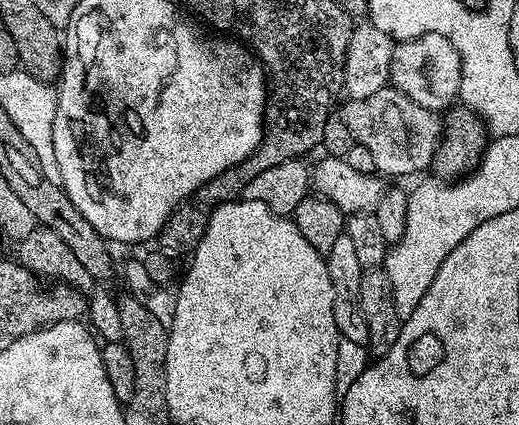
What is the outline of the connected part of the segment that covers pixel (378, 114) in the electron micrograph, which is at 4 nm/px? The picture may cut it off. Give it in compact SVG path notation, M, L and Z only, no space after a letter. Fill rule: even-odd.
M388 85L373 93L373 97L347 101L341 117L345 125L349 125L349 133L353 133L355 142L369 149L380 176L415 175L434 164L435 151L441 142L441 123L436 112L409 101L405 93L394 87Z

